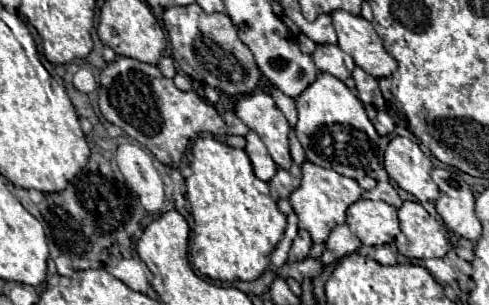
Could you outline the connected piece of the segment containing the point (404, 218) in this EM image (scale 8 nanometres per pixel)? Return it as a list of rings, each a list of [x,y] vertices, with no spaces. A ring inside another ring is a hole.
[[[404,202],[398,210],[400,230],[406,238],[402,256],[406,258],[442,258],[452,248],[444,226],[432,218],[418,202]]]

